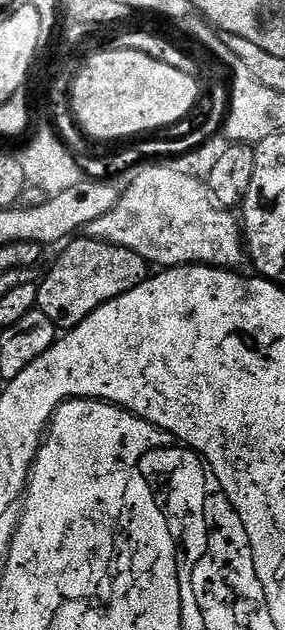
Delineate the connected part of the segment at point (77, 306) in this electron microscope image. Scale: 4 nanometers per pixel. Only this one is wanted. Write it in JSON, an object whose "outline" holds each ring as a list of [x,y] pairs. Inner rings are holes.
{"outline":[[[77,236],[65,248],[58,256],[57,263],[50,268],[49,275],[40,279],[37,288],[38,307],[58,331],[73,330],[83,320],[87,320],[91,312],[131,292],[131,288],[147,277],[145,259],[122,246],[100,242],[88,236]]]}

